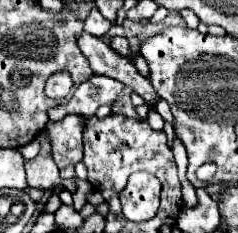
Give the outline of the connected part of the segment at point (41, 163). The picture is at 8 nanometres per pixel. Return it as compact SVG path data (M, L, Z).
M45 132L39 134L39 144L41 144L41 152L35 160L25 162L25 170L27 170L27 182L31 188L41 188L41 190L49 190L56 184L63 184L70 192L75 192L76 183L73 179L62 179L59 175L60 170L57 164L53 162L51 156L51 142L47 140Z

